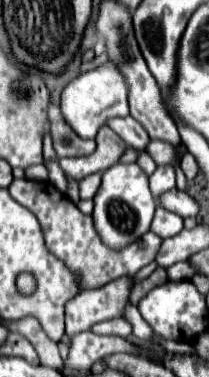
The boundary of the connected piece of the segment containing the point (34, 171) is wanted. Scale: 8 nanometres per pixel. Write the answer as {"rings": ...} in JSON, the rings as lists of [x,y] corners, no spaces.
{"rings":[[[44,164],[32,165],[25,170],[25,175],[28,179],[36,181],[46,181],[48,172]]]}

